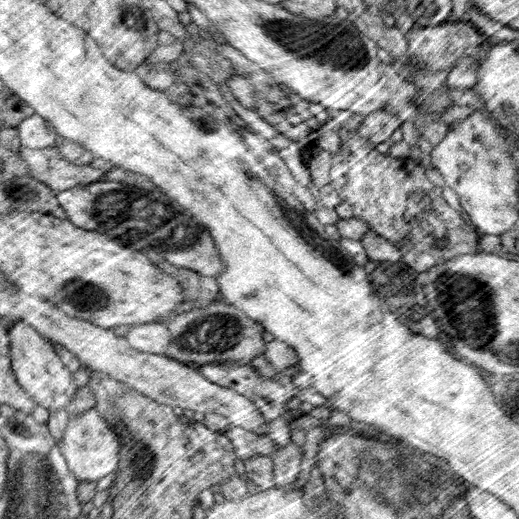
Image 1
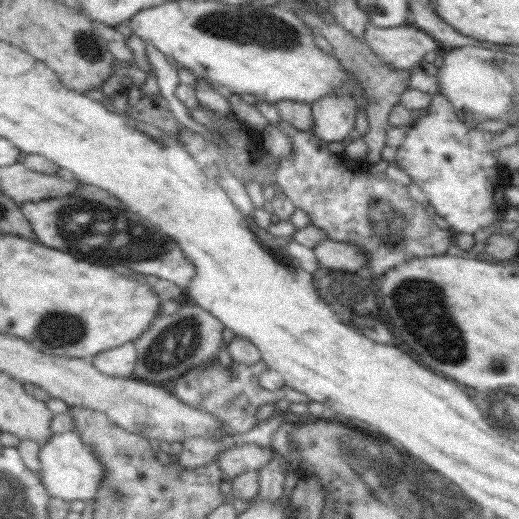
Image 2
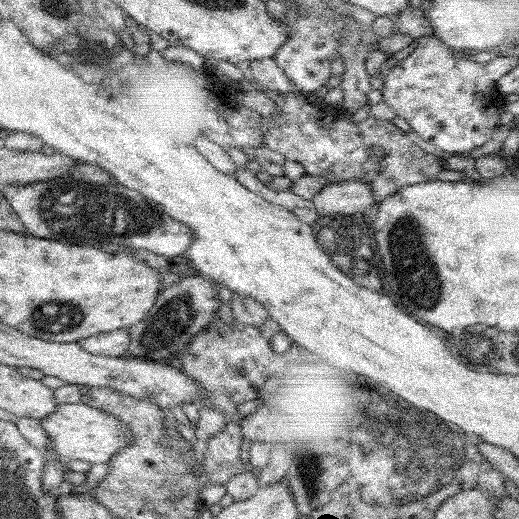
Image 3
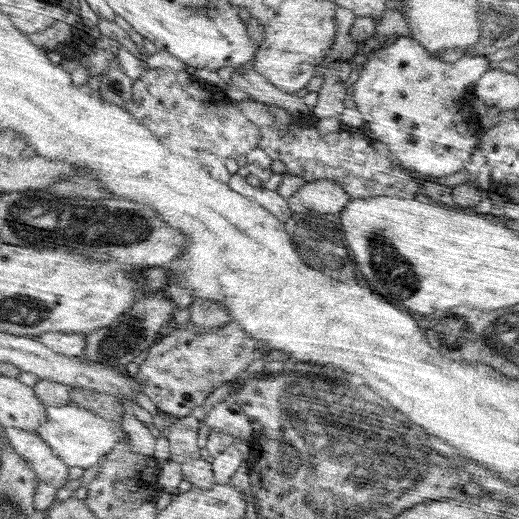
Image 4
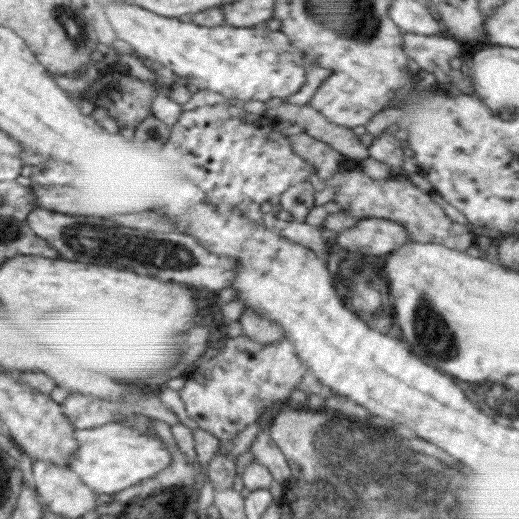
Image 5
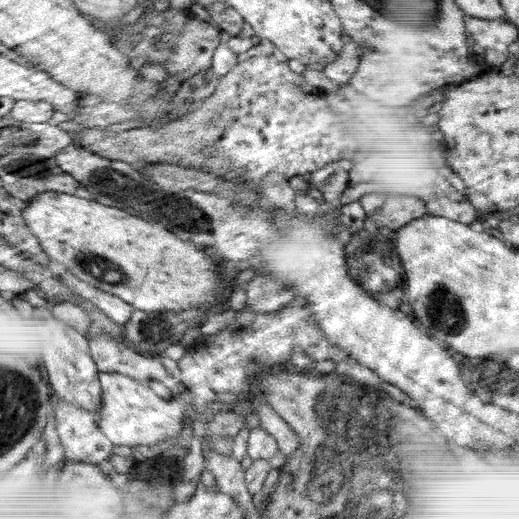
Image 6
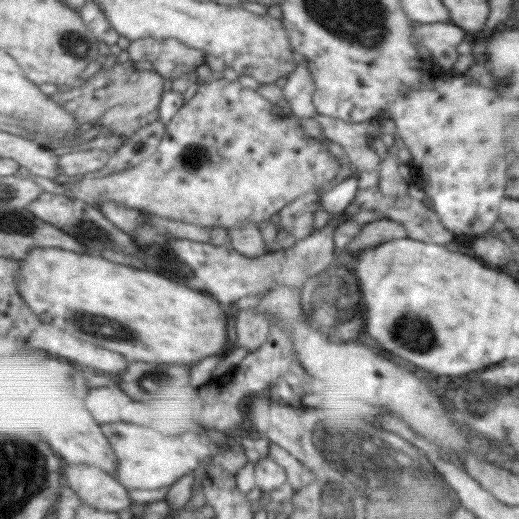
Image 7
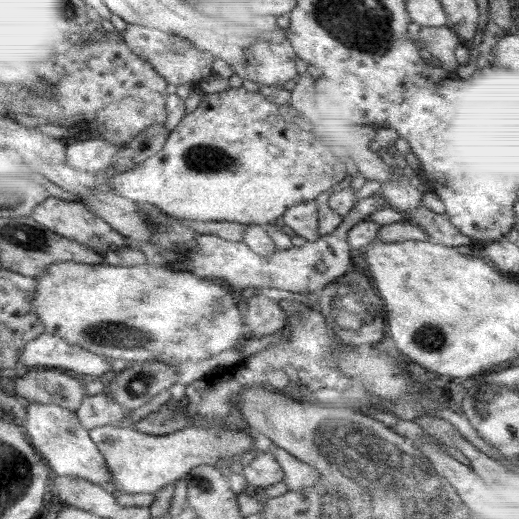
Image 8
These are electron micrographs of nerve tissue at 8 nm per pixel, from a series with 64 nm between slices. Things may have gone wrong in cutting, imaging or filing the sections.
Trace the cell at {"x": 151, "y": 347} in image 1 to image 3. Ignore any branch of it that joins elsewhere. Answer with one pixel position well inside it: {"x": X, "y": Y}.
{"x": 114, "y": 343}

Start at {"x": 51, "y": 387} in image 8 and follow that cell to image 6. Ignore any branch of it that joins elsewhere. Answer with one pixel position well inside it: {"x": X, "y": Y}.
{"x": 69, "y": 313}

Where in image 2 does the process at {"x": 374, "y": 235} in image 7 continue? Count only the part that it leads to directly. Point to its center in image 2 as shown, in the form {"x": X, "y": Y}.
{"x": 330, "y": 254}

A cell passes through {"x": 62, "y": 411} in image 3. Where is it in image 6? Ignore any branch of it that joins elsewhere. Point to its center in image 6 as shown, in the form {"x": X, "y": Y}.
{"x": 133, "y": 413}

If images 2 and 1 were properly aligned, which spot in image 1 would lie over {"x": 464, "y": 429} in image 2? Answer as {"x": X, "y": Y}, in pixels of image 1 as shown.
{"x": 470, "y": 410}

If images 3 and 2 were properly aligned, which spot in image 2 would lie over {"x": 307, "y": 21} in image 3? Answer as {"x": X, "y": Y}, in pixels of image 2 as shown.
{"x": 347, "y": 64}

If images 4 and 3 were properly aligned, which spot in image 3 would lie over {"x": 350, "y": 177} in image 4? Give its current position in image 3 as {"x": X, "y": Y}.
{"x": 382, "y": 170}

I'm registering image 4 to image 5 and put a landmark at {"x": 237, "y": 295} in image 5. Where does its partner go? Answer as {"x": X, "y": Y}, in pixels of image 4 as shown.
{"x": 194, "y": 273}

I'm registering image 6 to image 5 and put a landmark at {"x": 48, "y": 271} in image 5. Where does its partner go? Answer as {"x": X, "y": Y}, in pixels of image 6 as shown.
{"x": 69, "y": 207}

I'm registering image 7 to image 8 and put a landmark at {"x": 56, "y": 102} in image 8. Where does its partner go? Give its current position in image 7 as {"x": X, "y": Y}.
{"x": 59, "y": 121}

